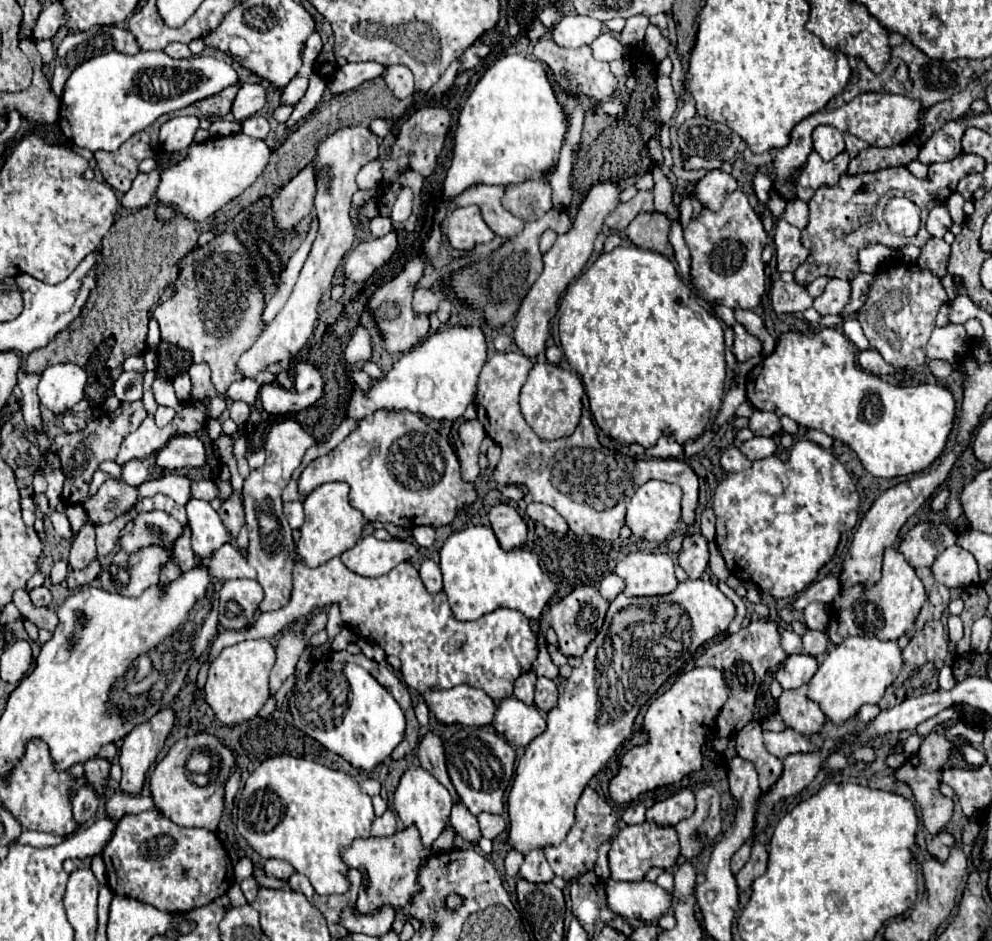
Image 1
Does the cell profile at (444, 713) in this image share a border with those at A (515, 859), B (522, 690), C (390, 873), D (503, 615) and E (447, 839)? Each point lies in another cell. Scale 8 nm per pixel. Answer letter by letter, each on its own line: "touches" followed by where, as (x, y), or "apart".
A: apart
B: apart
C: apart
D: touches (463, 684)
E: apart

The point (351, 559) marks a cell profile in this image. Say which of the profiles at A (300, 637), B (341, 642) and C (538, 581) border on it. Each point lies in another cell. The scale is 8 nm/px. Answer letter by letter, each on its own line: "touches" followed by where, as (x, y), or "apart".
A: apart
B: apart
C: apart

